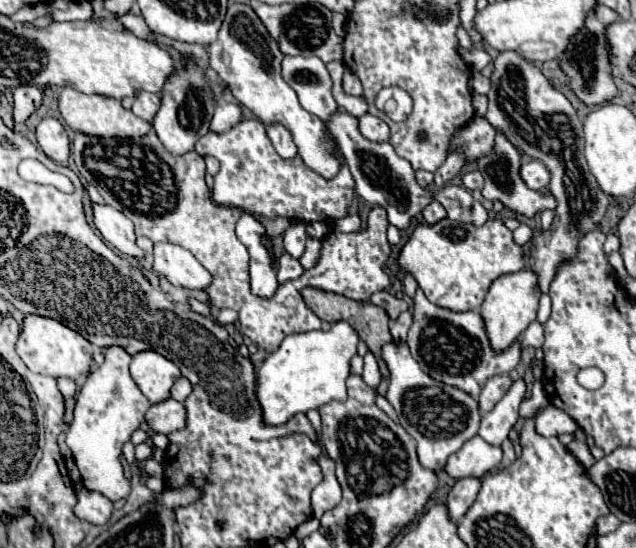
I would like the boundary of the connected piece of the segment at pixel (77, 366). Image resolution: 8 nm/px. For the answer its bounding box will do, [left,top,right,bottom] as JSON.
[17,317,93,379]

